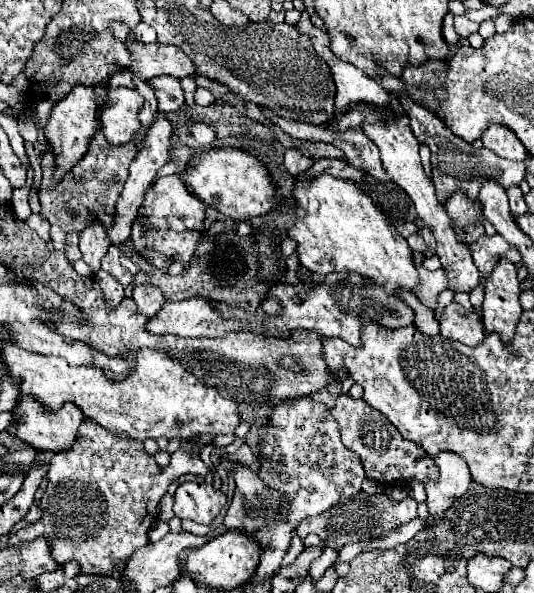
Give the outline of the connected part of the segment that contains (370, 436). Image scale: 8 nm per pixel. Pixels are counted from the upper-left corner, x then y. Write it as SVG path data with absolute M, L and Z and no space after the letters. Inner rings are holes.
M339 395L337 405L331 409L331 415L339 423L341 441L347 449L355 451L363 463L367 479L373 479L381 485L401 485L405 487L411 481L425 483L427 479L439 479L439 467L427 455L425 449L413 441L405 441L395 425L387 421L377 409L367 405L363 399L353 399L349 395Z

